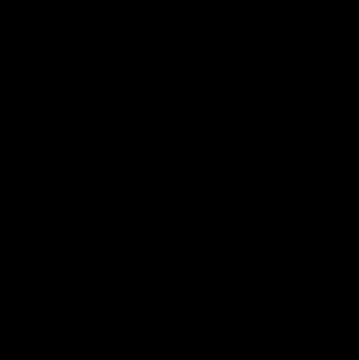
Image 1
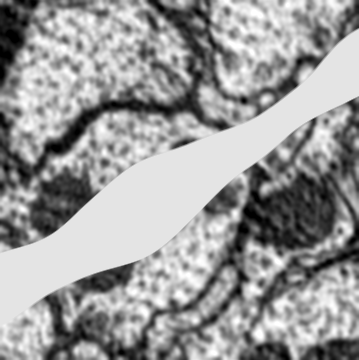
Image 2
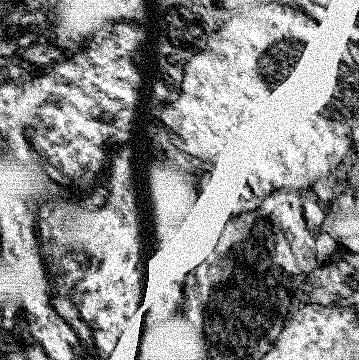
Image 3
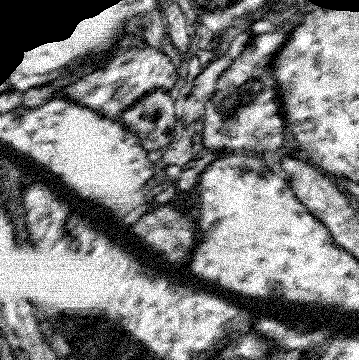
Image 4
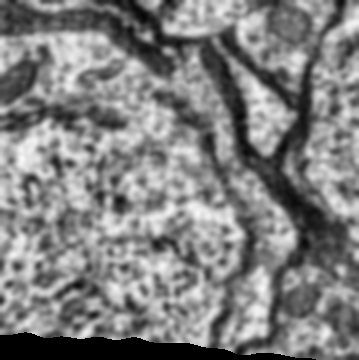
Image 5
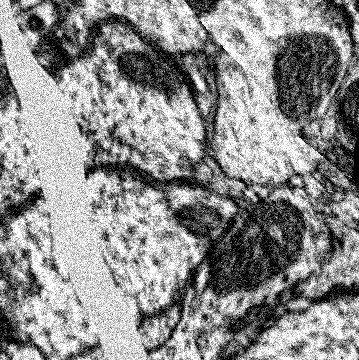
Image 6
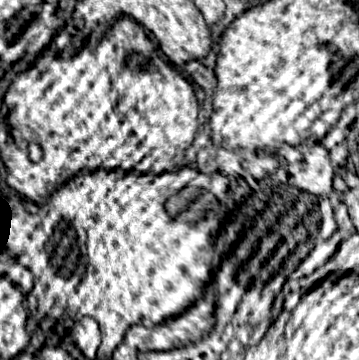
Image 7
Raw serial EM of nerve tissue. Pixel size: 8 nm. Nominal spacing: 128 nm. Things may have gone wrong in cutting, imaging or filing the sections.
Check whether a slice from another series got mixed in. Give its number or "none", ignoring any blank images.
5

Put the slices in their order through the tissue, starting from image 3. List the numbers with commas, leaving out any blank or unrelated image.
3, 6, 7, 2, 4

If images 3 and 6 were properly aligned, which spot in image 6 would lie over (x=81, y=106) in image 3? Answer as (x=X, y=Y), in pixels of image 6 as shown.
(x=82, y=121)

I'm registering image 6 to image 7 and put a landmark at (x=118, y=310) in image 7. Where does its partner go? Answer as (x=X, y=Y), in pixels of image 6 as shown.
(x=79, y=336)

